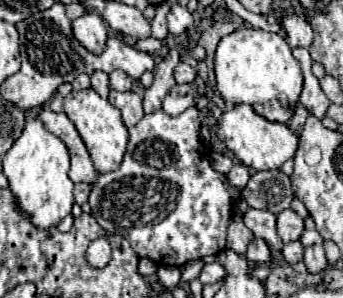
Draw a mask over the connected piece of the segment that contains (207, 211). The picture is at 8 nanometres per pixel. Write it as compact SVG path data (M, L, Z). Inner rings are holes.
M195 106L179 116L169 116L163 110L145 114L129 128L129 146L119 170L99 174L93 184L89 196L93 218L107 234L127 238L139 258L149 258L163 266L183 266L191 260L201 260L207 254L219 254L225 248L225 232L233 216L233 202L241 198L243 188L231 186L225 174L213 170L199 138L199 128L199 110Z

